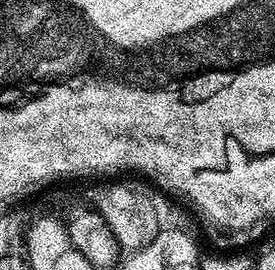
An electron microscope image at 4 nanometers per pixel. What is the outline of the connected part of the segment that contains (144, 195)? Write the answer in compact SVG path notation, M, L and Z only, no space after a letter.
M128 179L124 183L112 183L110 185L100 185L104 183L96 183L88 193L90 200L89 204L96 209L101 217L105 219L112 229L121 250L124 251L135 251L138 249L148 246L154 238L157 237L158 233L165 229L179 229L187 228L188 217L187 215L172 207L169 201L165 198L165 194L162 194L154 185L149 182L140 179Z

